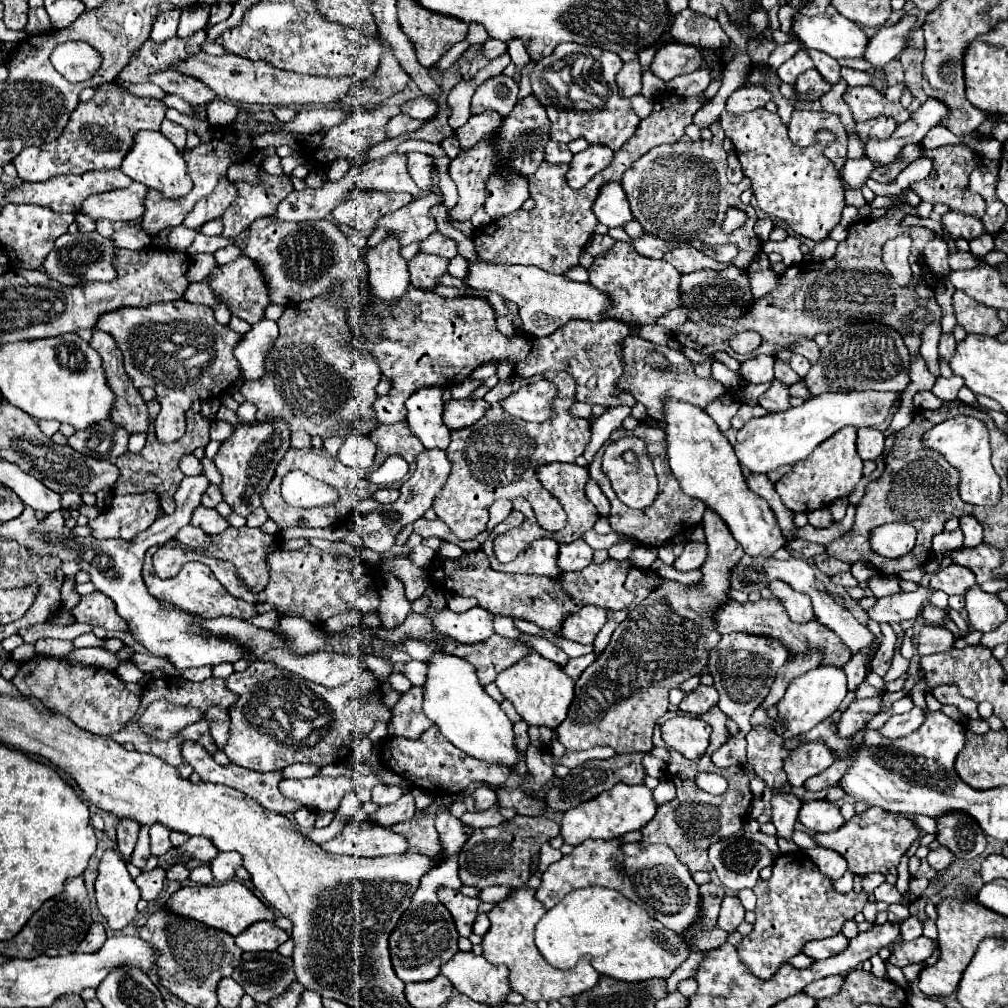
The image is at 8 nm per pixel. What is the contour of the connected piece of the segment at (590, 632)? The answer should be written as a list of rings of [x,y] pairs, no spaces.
[[[593,605],[579,609],[569,621],[565,621],[561,635],[577,643],[593,643],[605,623],[605,615],[607,609],[593,609]]]

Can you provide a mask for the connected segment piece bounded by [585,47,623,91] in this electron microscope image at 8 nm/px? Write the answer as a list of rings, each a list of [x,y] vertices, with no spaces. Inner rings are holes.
[[[585,47],[585,53],[587,53],[587,55],[593,55],[593,57],[599,61],[603,79],[609,83],[609,87],[611,87],[613,91],[617,91],[615,75],[621,71],[621,67],[623,67],[623,59],[621,59],[617,53],[603,51],[603,49],[599,49],[599,47]]]

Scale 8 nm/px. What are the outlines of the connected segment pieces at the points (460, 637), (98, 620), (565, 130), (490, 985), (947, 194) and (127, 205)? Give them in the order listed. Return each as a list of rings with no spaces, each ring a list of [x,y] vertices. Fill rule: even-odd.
[[[439,595],[437,601],[433,601],[433,609],[429,615],[437,633],[447,635],[461,643],[477,643],[485,641],[493,633],[493,615],[481,607],[473,607],[465,613],[453,613],[445,605],[445,597]],[[435,609],[445,609],[441,613],[433,613]]]
[[[97,591],[91,595],[83,595],[79,605],[71,613],[73,613],[75,621],[79,621],[79,623],[101,625],[107,631],[119,631],[119,633],[127,631],[127,623],[115,611],[113,601],[109,597],[105,597],[103,593],[97,593]]]
[[[541,59],[535,67],[535,71],[531,73],[531,85],[533,85],[533,93],[539,97],[539,101],[543,103],[545,109],[547,109],[547,115],[551,119],[551,139],[553,141],[563,141],[563,143],[569,143],[577,137],[585,137],[589,143],[603,143],[611,149],[621,149],[623,143],[627,139],[631,139],[631,135],[635,133],[638,124],[640,123],[639,117],[635,115],[632,110],[632,106],[629,99],[622,99],[618,94],[610,95],[606,101],[603,109],[597,109],[597,111],[575,111],[575,109],[561,109],[559,105],[555,105],[545,89],[545,81],[541,79],[543,75],[543,69],[549,69],[547,65],[547,59]]]
[[[459,951],[455,953],[443,967],[441,967],[441,973],[455,985],[455,989],[475,1001],[481,1001],[481,1003],[487,1003],[487,1005],[503,1005],[505,1003],[505,997],[507,993],[511,991],[509,987],[509,971],[505,965],[491,965],[483,955],[475,955],[473,951]]]
[[[945,145],[945,147],[937,147],[933,151],[925,151],[923,149],[923,155],[931,157],[933,159],[933,167],[937,167],[939,175],[937,179],[923,179],[915,185],[911,185],[911,189],[923,199],[923,201],[929,201],[929,203],[945,203],[951,207],[951,211],[957,211],[957,213],[963,213],[963,215],[969,215],[969,217],[975,217],[975,219],[981,219],[983,213],[985,213],[985,199],[979,197],[979,195],[969,195],[965,193],[965,185],[967,185],[967,179],[965,175],[971,173],[971,169],[977,165],[979,157],[965,145]]]
[[[133,181],[125,189],[89,197],[85,201],[85,205],[81,207],[81,211],[89,213],[89,217],[93,217],[93,221],[99,221],[99,219],[135,221],[135,219],[141,219],[145,213],[143,201],[145,201],[147,191],[149,189],[145,185]]]

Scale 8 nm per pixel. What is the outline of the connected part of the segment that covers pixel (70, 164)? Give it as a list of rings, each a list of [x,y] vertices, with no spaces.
[[[103,85],[89,103],[79,103],[71,113],[65,131],[51,143],[27,147],[13,159],[17,175],[23,181],[47,181],[57,175],[85,173],[93,169],[115,169],[133,143],[133,133],[141,129],[157,131],[165,119],[167,107],[159,99],[135,97],[115,85]]]

